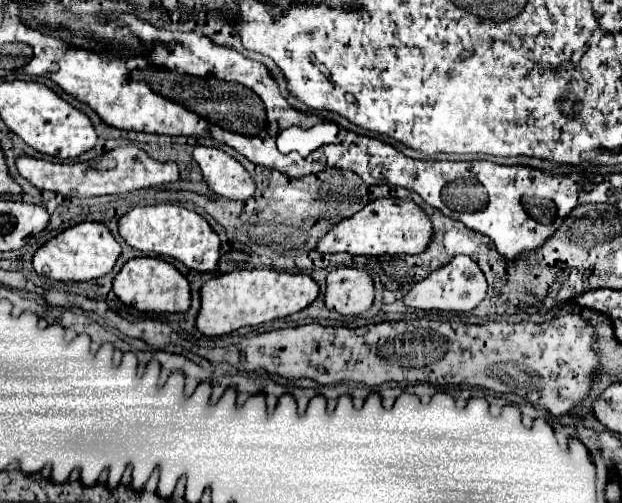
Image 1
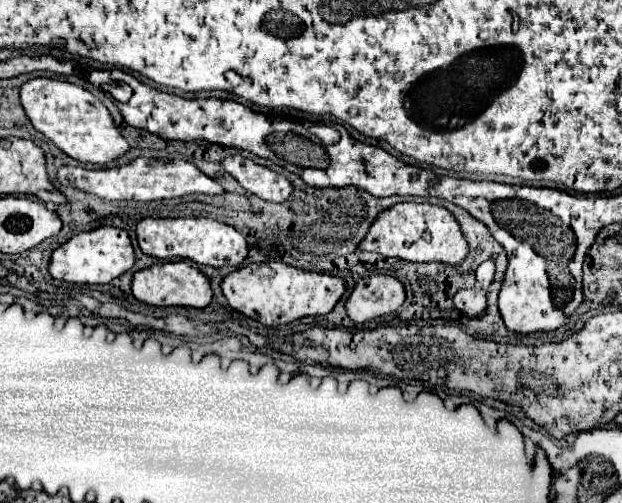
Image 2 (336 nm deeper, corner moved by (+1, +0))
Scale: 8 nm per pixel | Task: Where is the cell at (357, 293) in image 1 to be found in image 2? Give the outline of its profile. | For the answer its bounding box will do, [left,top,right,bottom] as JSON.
[347,275,405,323]

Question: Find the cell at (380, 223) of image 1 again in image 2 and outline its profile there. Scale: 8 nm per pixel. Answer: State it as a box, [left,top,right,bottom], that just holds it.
[359,203,467,265]

